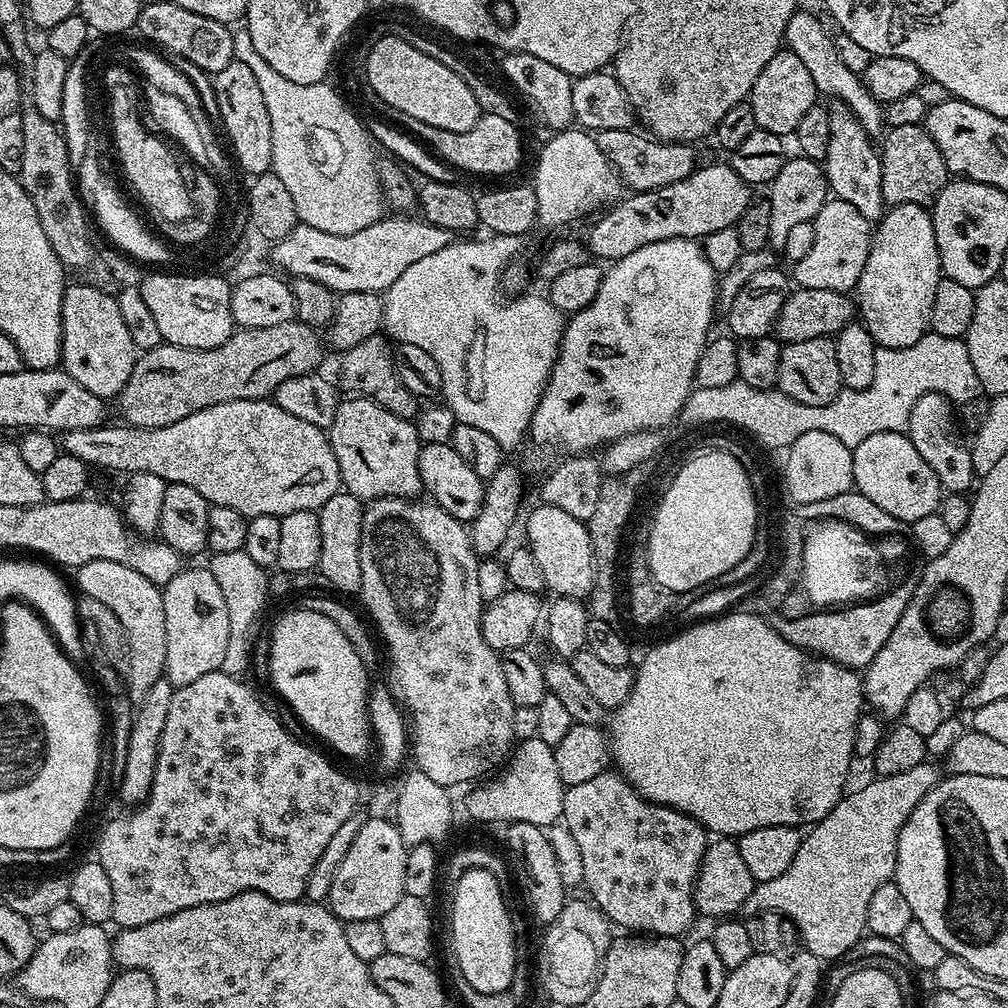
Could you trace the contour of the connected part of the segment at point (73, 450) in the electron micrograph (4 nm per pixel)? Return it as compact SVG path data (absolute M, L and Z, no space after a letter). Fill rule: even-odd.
M271 399L218 402L218 406L206 406L206 410L190 414L190 418L157 428L133 428L120 422L112 423L63 433L58 440L63 455L78 458L92 470L109 468L123 474L156 474L167 485L181 484L198 490L209 505L230 506L230 510L238 510L238 514L249 518L262 514L281 517L294 514L294 510L314 512L342 488L338 458L334 458L327 431L294 417Z

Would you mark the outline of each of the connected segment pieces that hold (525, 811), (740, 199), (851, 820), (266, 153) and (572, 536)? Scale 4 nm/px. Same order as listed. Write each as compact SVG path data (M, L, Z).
M540 737L519 741L509 753L503 768L490 779L475 785L466 798L467 814L478 822L509 824L514 821L530 822L543 828L563 817L564 783L554 762L553 745L542 742Z
M731 163L697 167L689 176L670 186L628 194L628 197L625 195L619 202L613 203L589 230L586 237L588 251L597 261L615 262L650 242L670 238L699 241L714 234L714 230L726 230L737 224L749 204L753 203L752 192L750 185L738 178Z
M932 762L914 766L906 774L894 774L872 778L869 784L861 786L857 792L849 791L826 818L811 825L803 833L798 854L794 862L779 878L770 878L770 882L757 884L756 889L746 898L742 912L745 917L757 916L759 912L779 912L800 931L804 939L803 947L821 961L836 960L844 956L868 932L867 912L870 911L870 897L878 891L878 886L889 883L896 874L896 851L901 826L910 818L910 814L922 802L930 790L940 783L942 772Z
M233 59L222 70L218 70L211 77L212 92L216 95L216 104L220 107L220 120L224 123L224 132L228 135L228 140L232 143L232 152L236 155L236 160L240 163L240 168L248 172L249 177L260 176L263 172L269 171L272 166L272 139L270 138L270 114L266 114L266 101L262 99L262 89L258 87L258 82L251 72L250 66L246 62Z
M543 502L537 505L528 516L528 525L524 532L528 535L526 546L542 569L544 587L556 596L573 596L576 600L584 600L591 593L592 583L598 575L596 555L590 542L587 523L566 514L566 510L558 510L558 506Z

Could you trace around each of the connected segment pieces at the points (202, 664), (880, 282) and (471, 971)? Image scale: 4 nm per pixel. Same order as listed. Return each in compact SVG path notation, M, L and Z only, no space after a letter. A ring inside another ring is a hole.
M206 566L181 569L162 588L166 617L165 677L175 687L189 685L203 675L219 671L225 662L230 616L222 588Z
M922 204L891 205L875 225L870 254L866 258L866 266L862 266L862 278L858 278L854 289L854 304L859 319L872 335L873 344L882 348L909 348L921 340L930 328L934 290L938 290L940 279L940 255L934 238L931 211Z
M472 872L464 876L460 891L450 896L452 902L452 952L456 955L455 967L462 970L462 978L474 986L482 994L498 994L509 991L516 976L516 936L512 933L512 916L510 907L500 902L496 884L492 884L492 876L484 876L484 872Z

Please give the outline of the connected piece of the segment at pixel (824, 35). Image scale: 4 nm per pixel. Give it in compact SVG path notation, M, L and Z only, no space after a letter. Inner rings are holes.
M797 10L793 14L790 22L786 22L784 44L786 45L787 51L798 54L799 60L806 65L806 70L810 74L810 78L814 78L814 86L816 87L817 93L824 95L825 92L826 95L833 96L831 98L833 101L839 102L844 107L850 109L852 115L868 131L869 136L876 138L885 131L885 105L873 98L870 90L864 88L863 79L857 73L852 72L850 66L844 65L842 58L838 58L833 33L830 34L824 29L823 22L814 13Z

